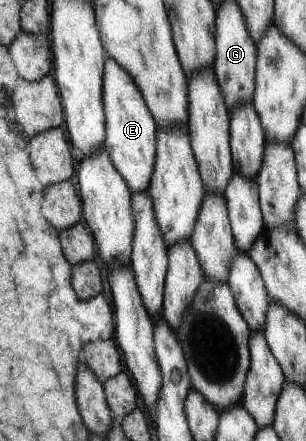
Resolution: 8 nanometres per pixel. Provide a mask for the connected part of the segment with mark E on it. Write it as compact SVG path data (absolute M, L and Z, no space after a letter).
M106 59L102 79L105 114L104 149L109 152L113 166L125 178L132 194L144 192L148 190L156 159L157 124L154 123L137 84L114 59Z

